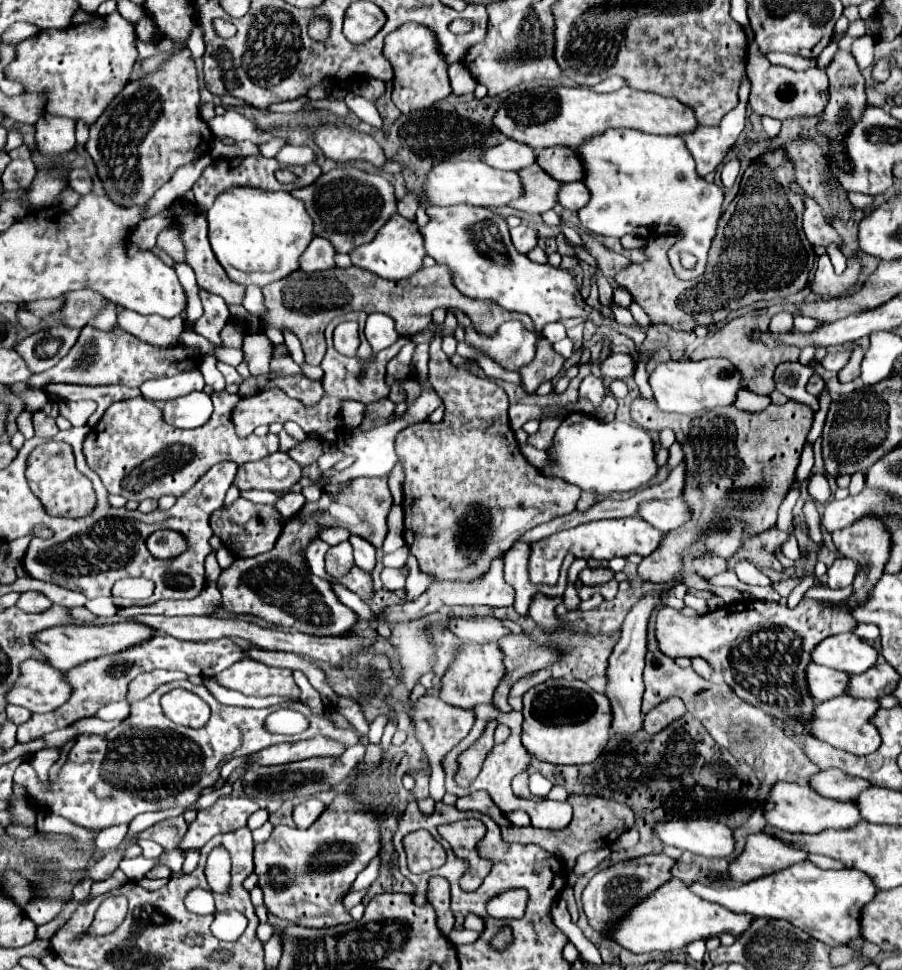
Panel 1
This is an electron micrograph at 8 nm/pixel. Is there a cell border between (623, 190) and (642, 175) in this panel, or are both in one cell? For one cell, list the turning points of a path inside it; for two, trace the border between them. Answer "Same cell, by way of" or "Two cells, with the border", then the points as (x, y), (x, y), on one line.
Same cell, by way of (635, 187)

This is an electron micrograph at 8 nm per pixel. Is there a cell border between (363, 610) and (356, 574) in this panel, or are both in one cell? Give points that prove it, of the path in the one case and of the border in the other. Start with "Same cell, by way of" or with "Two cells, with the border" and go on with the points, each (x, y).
Two cells, with the border (337, 580), (341, 584), (347, 586), (353, 593), (359, 595), (359, 597), (361, 597), (361, 599), (363, 599), (364, 602), (366, 602)

